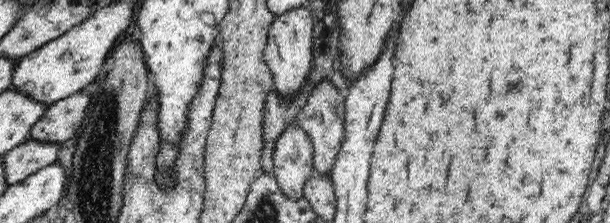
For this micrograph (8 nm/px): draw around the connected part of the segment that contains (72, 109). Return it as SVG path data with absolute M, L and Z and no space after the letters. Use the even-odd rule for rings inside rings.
M79 90L77 93L53 102L43 117L33 125L31 138L39 141L64 142L71 139L87 117L93 94Z

